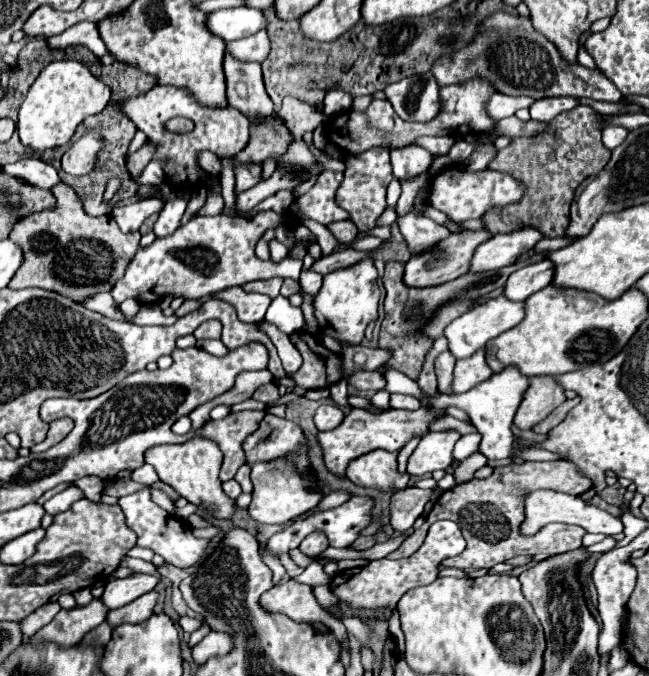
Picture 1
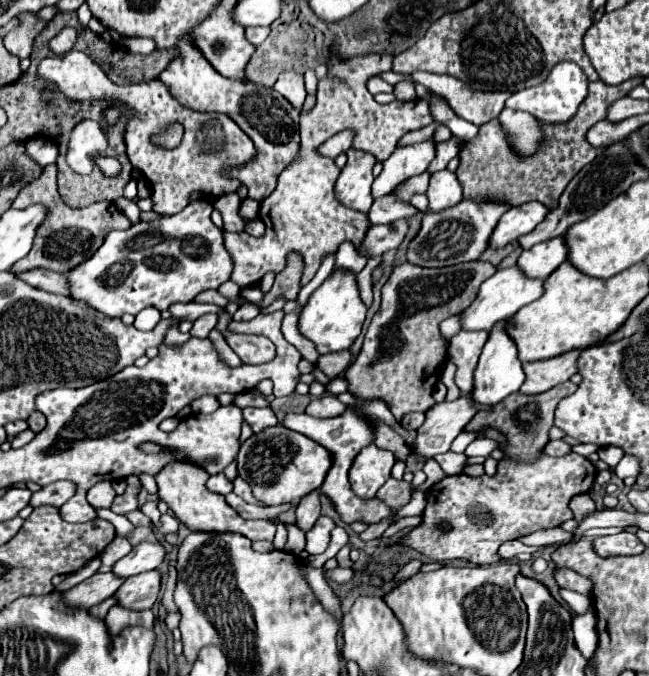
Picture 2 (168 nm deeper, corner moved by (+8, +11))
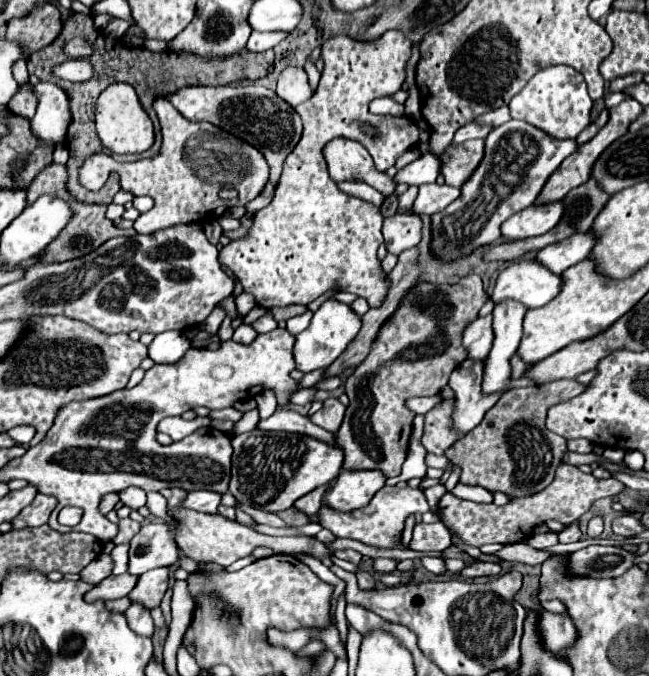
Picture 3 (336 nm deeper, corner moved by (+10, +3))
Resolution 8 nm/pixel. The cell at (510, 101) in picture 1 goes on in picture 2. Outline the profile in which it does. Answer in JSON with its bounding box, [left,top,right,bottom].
[412,71,510,125]

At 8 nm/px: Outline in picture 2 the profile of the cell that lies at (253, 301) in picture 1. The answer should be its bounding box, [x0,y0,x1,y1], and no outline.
[234,301,260,321]

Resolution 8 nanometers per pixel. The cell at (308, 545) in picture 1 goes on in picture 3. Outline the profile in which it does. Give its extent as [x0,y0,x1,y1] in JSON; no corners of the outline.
[294,485,330,515]

